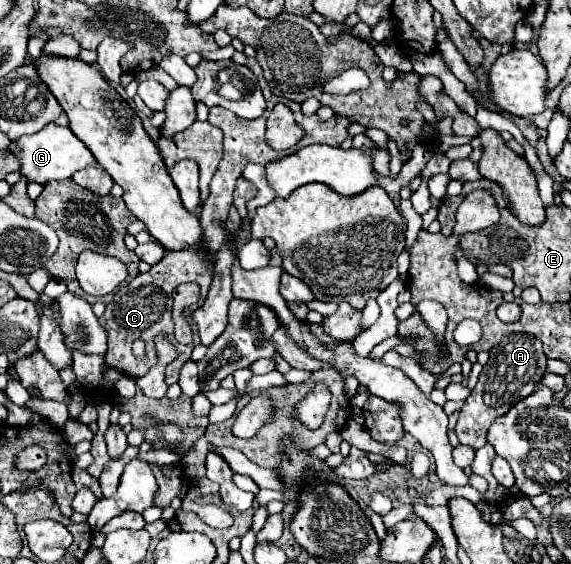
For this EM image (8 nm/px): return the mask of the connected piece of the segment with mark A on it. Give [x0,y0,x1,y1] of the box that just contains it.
[456,333,546,451]

